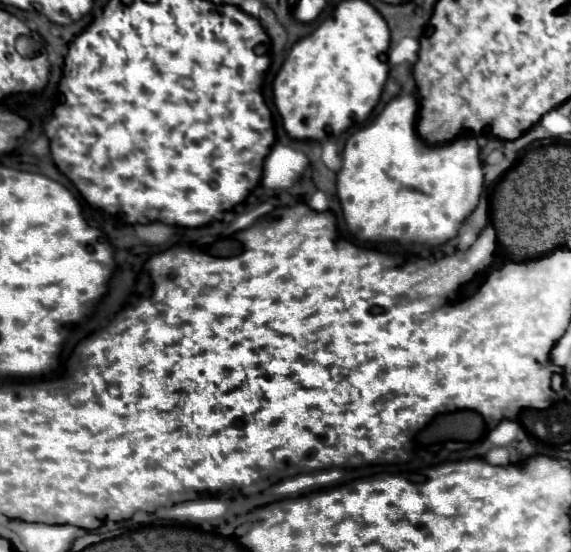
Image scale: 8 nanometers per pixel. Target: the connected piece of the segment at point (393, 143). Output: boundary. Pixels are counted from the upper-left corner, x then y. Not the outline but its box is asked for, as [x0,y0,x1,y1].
[338,93,484,245]

